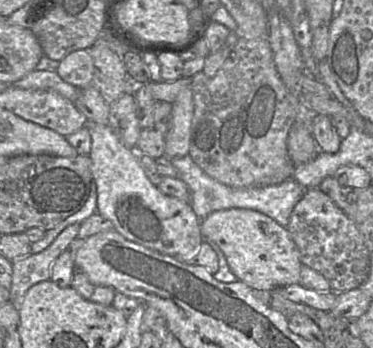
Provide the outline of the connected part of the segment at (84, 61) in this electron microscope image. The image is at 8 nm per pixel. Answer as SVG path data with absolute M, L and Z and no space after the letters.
M89 50L71 52L59 62L56 72L64 82L78 89L87 88L94 74L94 62Z

